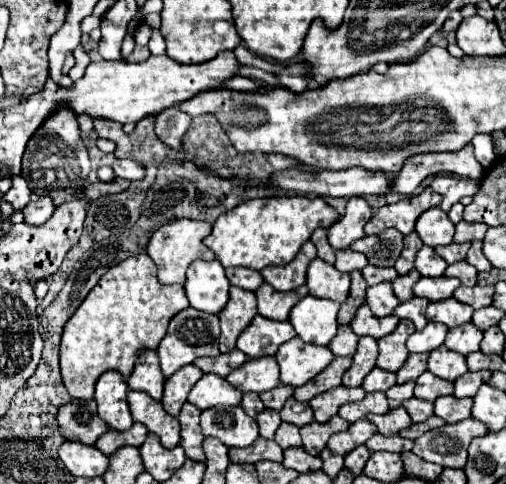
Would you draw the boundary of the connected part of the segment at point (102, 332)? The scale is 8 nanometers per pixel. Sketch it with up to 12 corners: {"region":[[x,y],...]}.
{"region":[[147,253],[111,267],[59,347],[63,383],[91,399],[101,373],[129,377],[183,285],[161,285]]}

